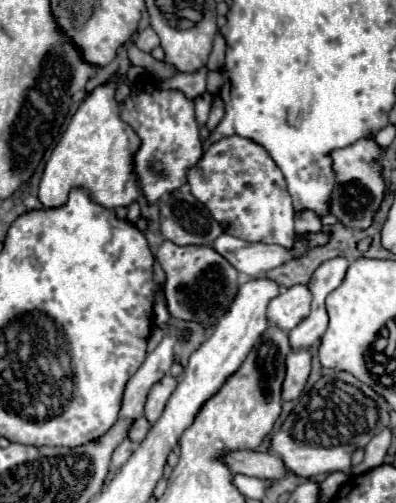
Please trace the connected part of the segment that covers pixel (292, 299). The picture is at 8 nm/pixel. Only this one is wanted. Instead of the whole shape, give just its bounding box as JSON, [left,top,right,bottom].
[268,285,310,333]

